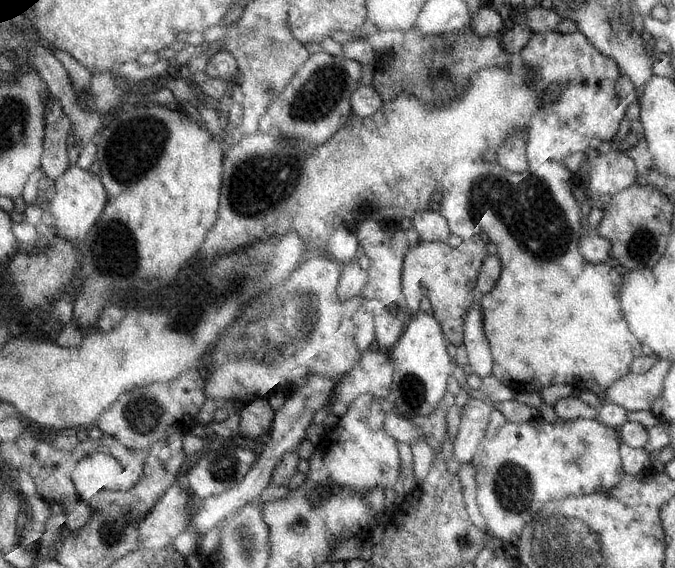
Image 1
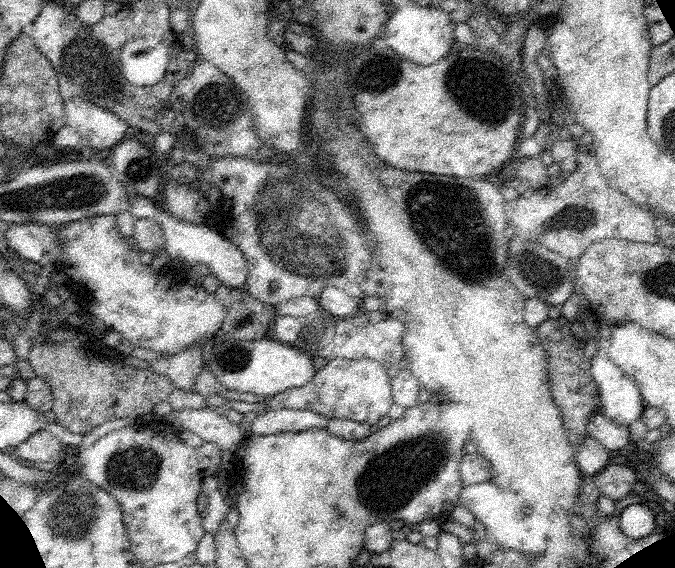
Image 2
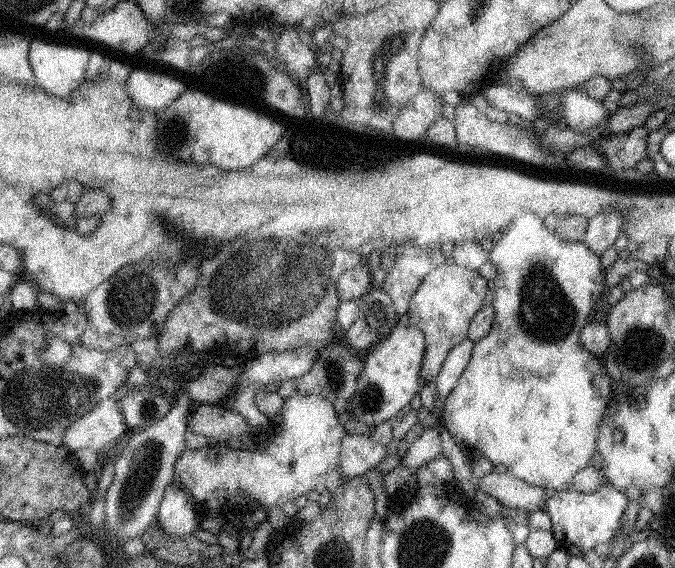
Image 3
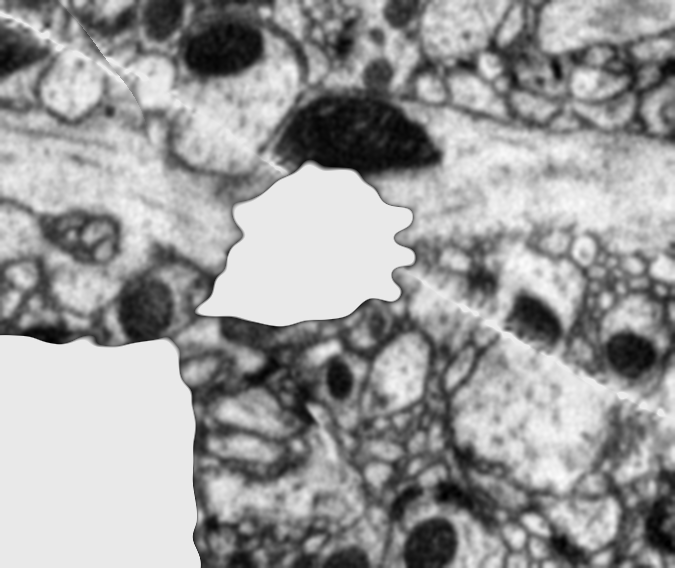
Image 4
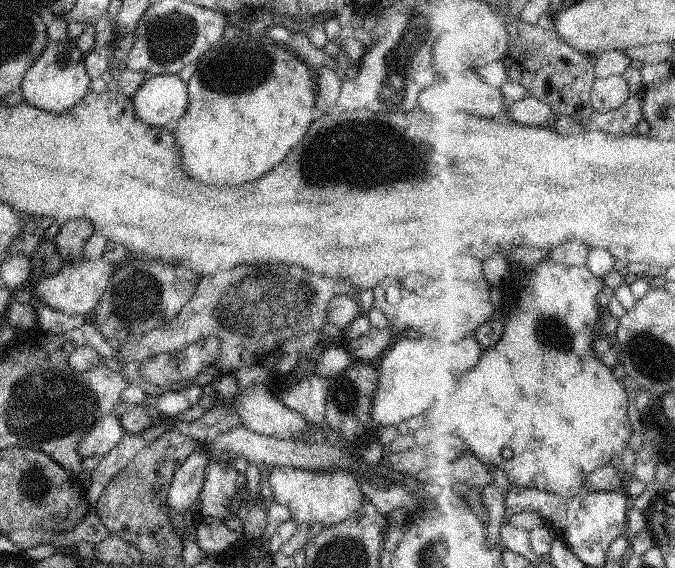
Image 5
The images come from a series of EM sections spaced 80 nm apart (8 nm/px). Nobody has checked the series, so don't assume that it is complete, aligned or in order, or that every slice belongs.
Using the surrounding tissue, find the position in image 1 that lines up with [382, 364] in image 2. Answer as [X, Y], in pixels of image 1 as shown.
[410, 249]

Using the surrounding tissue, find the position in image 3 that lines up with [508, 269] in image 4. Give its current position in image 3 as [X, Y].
[526, 261]

